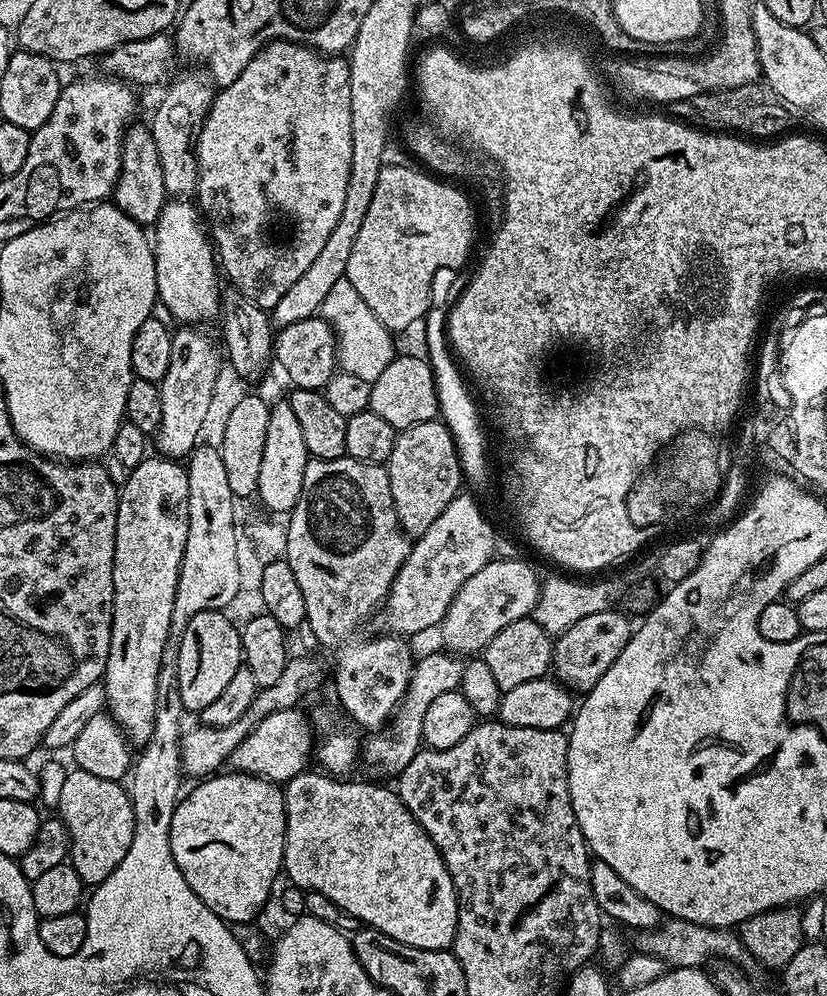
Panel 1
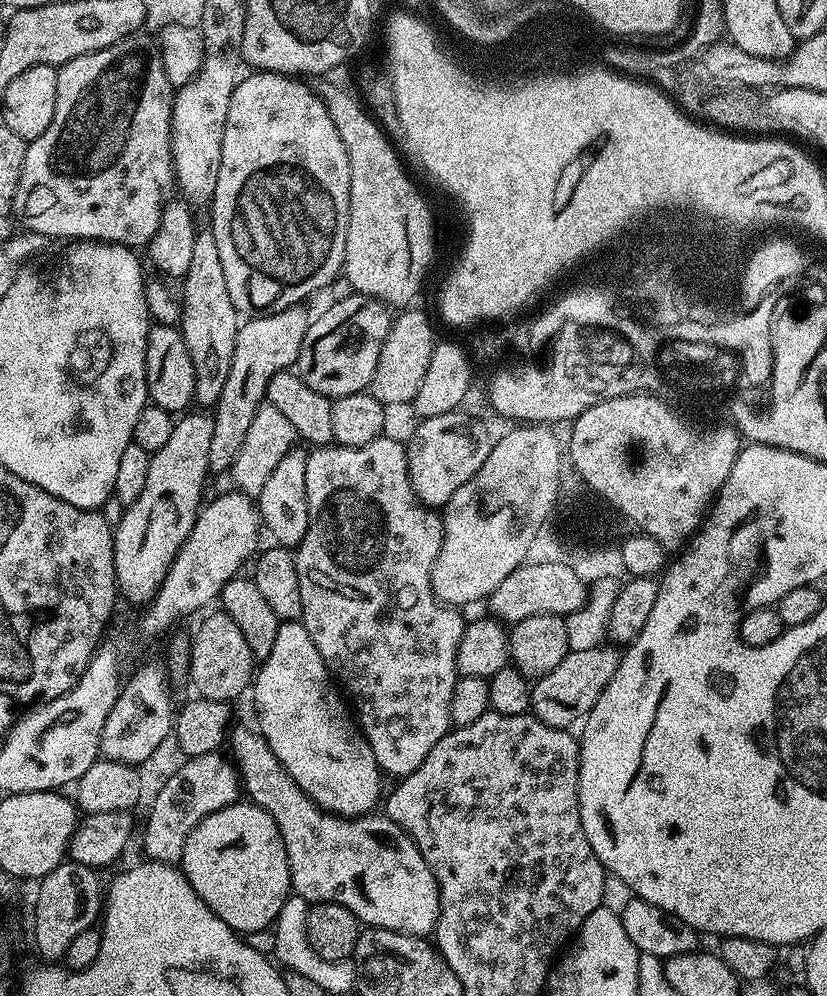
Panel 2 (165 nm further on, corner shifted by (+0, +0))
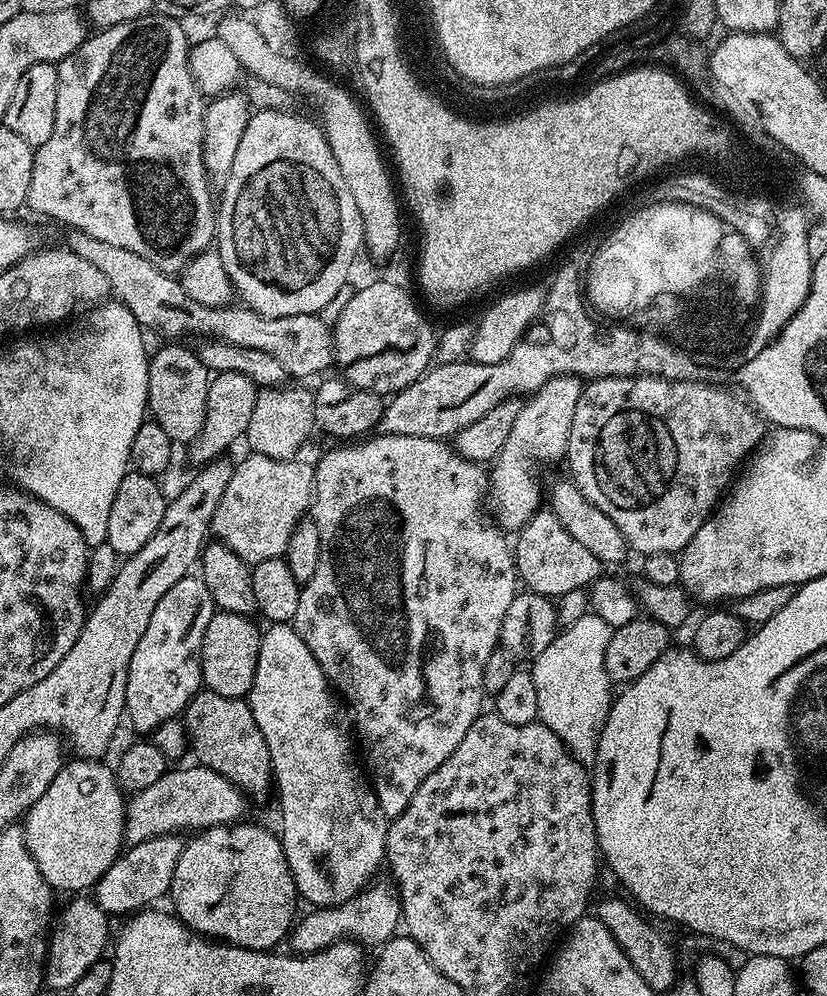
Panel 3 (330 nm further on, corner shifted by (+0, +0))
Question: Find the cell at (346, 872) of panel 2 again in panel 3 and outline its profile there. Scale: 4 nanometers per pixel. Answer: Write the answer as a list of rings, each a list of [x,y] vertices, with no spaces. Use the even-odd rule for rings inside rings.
[[[207,690],[197,692],[182,713],[184,725],[188,727],[190,752],[197,756],[205,768],[213,768],[226,778],[245,797],[264,796],[274,788],[270,750],[266,750],[266,738],[254,722],[247,699],[226,698]]]

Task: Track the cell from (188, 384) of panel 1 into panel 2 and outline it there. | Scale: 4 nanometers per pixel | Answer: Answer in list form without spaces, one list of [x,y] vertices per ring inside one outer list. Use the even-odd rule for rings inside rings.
[[[204,226],[197,231],[194,238],[194,255],[190,258],[190,270],[186,270],[182,284],[184,284],[184,296],[182,292],[178,327],[186,344],[186,350],[190,352],[190,362],[194,364],[194,400],[200,406],[214,406],[222,394],[222,386],[226,386],[227,376],[230,375],[236,331],[240,329],[242,320],[234,302],[230,302],[230,290],[226,290],[226,274],[222,270],[222,258],[218,258],[218,246],[214,242],[211,227]]]

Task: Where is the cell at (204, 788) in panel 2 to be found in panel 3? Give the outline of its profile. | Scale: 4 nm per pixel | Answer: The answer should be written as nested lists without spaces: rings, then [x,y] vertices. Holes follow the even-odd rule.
[[[180,834],[158,836],[146,842],[131,845],[118,859],[102,874],[102,878],[94,885],[94,899],[98,906],[109,917],[127,917],[141,910],[147,909],[155,900],[160,900],[169,895],[172,890],[174,866],[182,854],[185,837]]]

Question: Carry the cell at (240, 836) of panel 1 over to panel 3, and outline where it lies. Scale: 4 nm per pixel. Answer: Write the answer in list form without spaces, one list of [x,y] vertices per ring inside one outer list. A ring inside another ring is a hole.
[[[249,822],[219,824],[197,831],[184,845],[174,866],[170,901],[181,924],[205,938],[230,944],[238,948],[253,948],[259,952],[272,950],[276,943],[289,935],[294,924],[292,915],[298,905],[296,883],[290,874],[286,854],[279,835],[268,828],[259,828]]]

